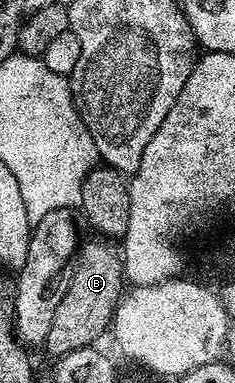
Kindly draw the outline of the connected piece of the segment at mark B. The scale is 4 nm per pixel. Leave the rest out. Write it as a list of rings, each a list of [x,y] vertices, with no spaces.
[[[93,239],[87,244],[85,241],[79,247],[73,261],[74,269],[71,272],[69,269],[68,279],[65,281],[66,289],[62,296],[57,297],[58,305],[44,343],[44,348],[51,352],[51,357],[57,358],[72,350],[91,347],[97,341],[94,339],[105,328],[107,331],[111,327],[118,301],[124,295],[124,269],[119,249],[109,239]]]

